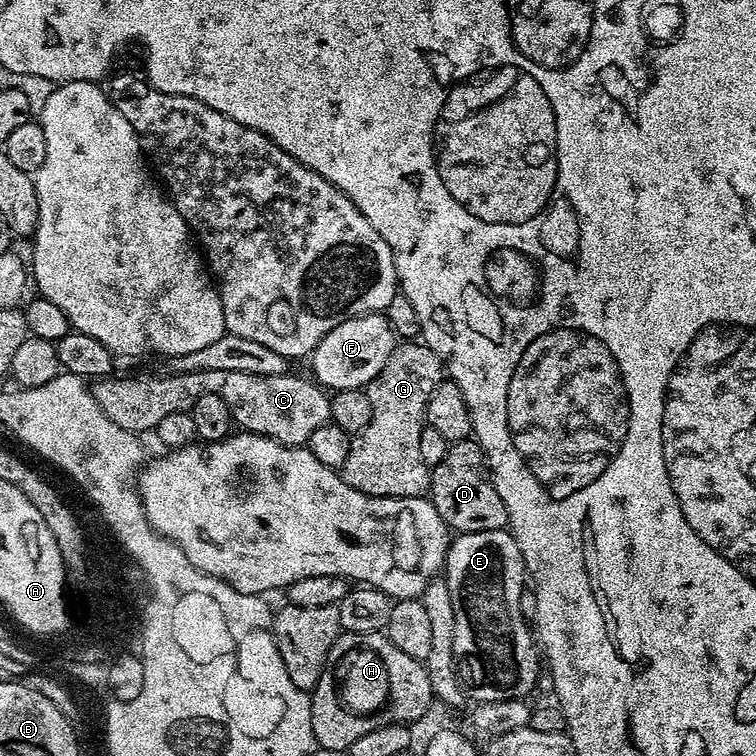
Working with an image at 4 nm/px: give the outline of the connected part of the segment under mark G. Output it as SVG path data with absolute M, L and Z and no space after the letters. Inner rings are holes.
M400 342L386 358L386 366L366 391L372 413L370 426L352 436L350 454L342 469L344 481L368 496L424 496L430 488L430 466L422 462L418 438L426 427L430 394L439 386L446 369L423 342Z

